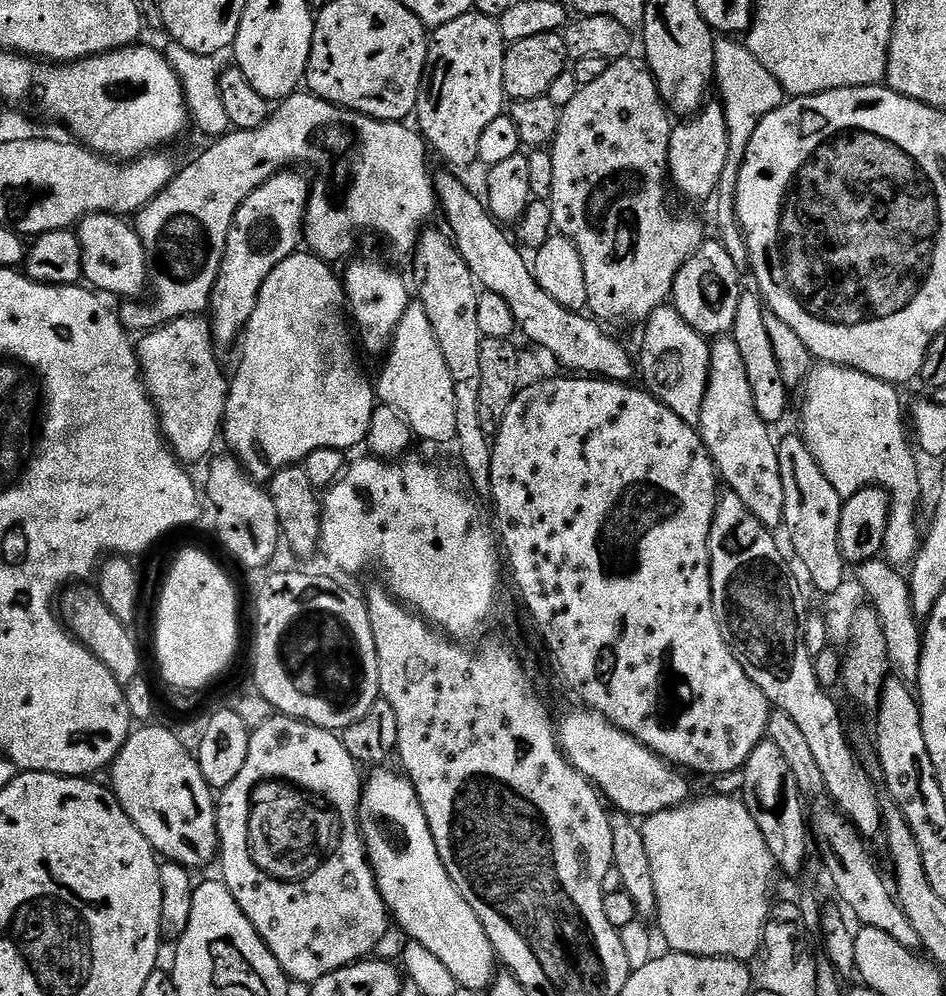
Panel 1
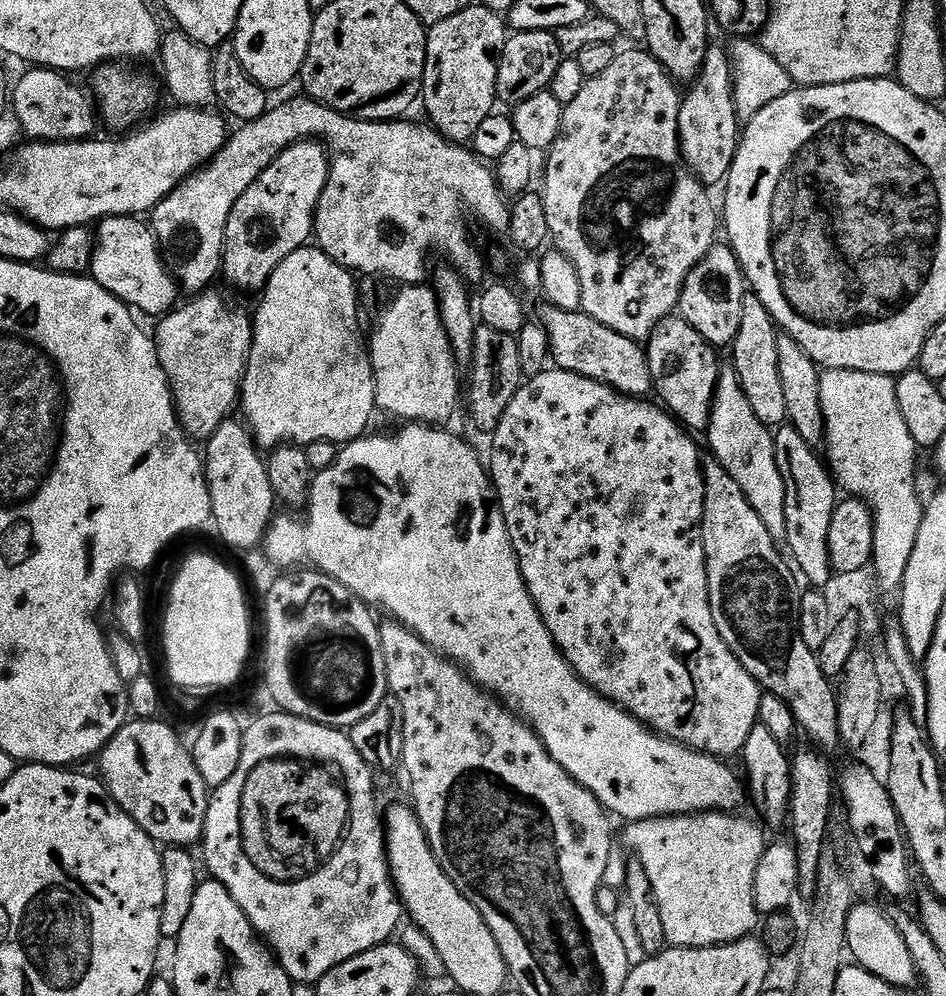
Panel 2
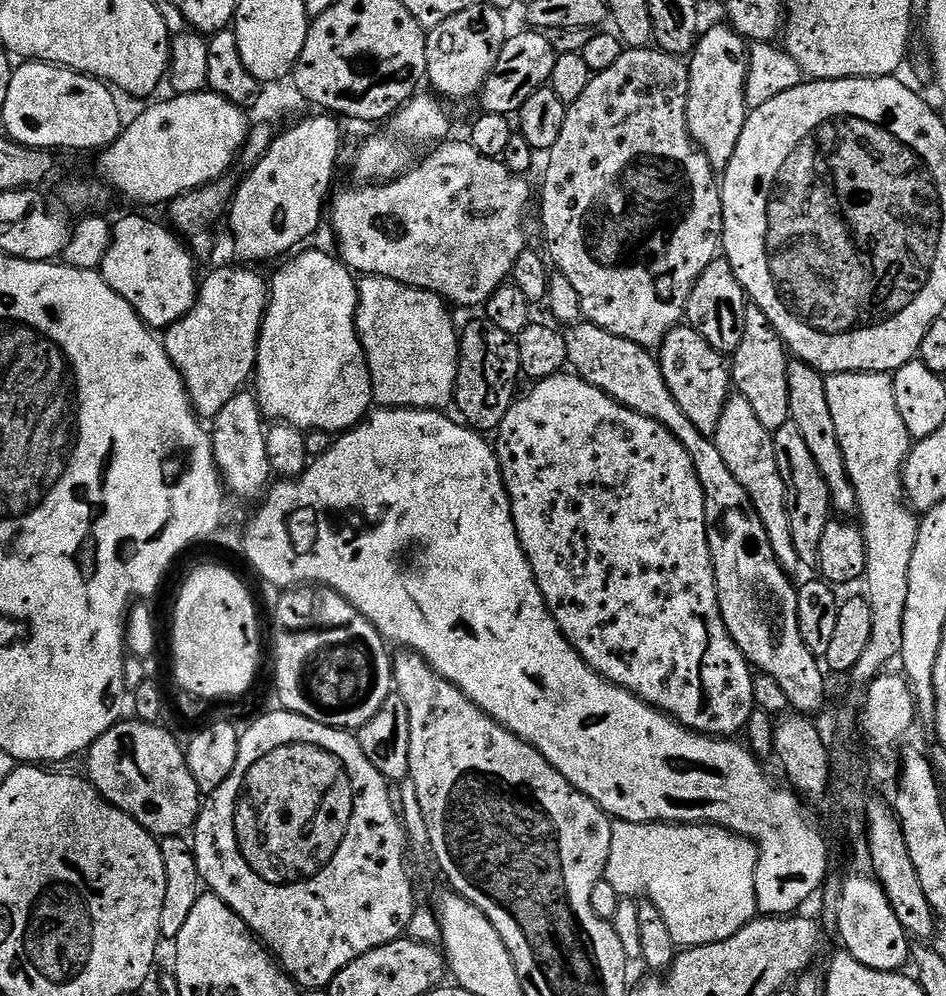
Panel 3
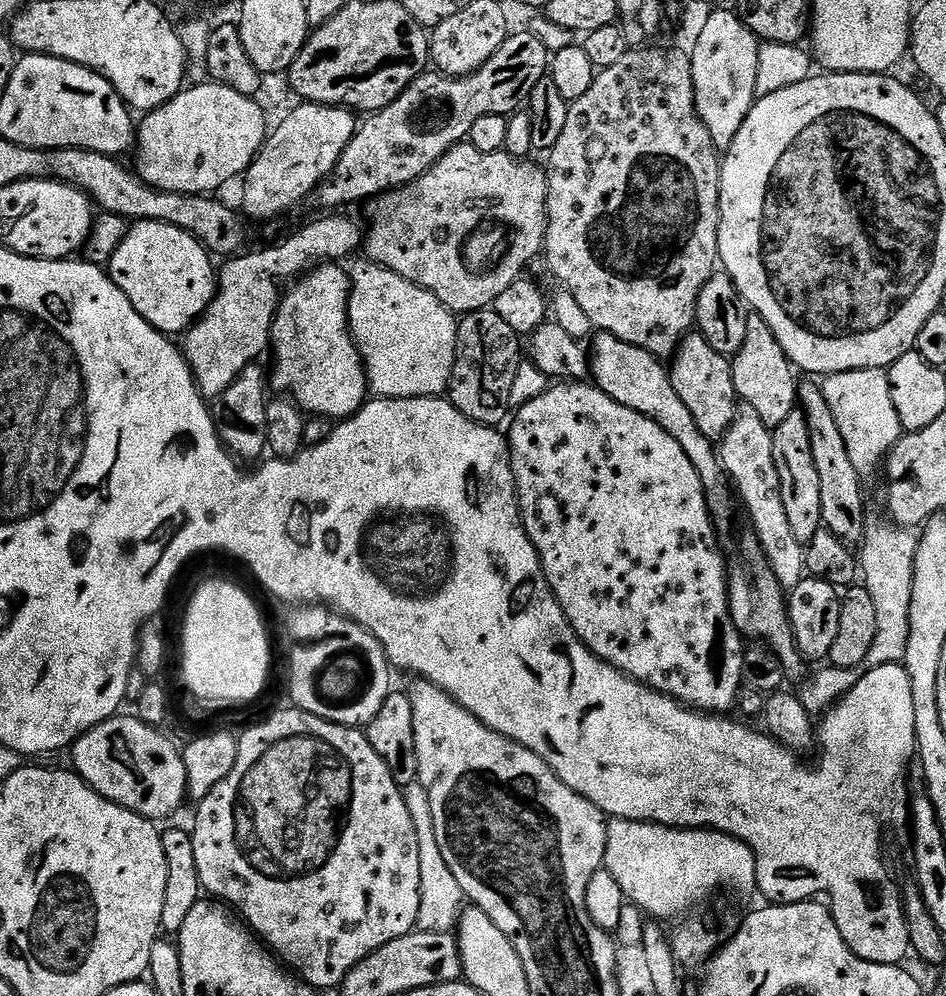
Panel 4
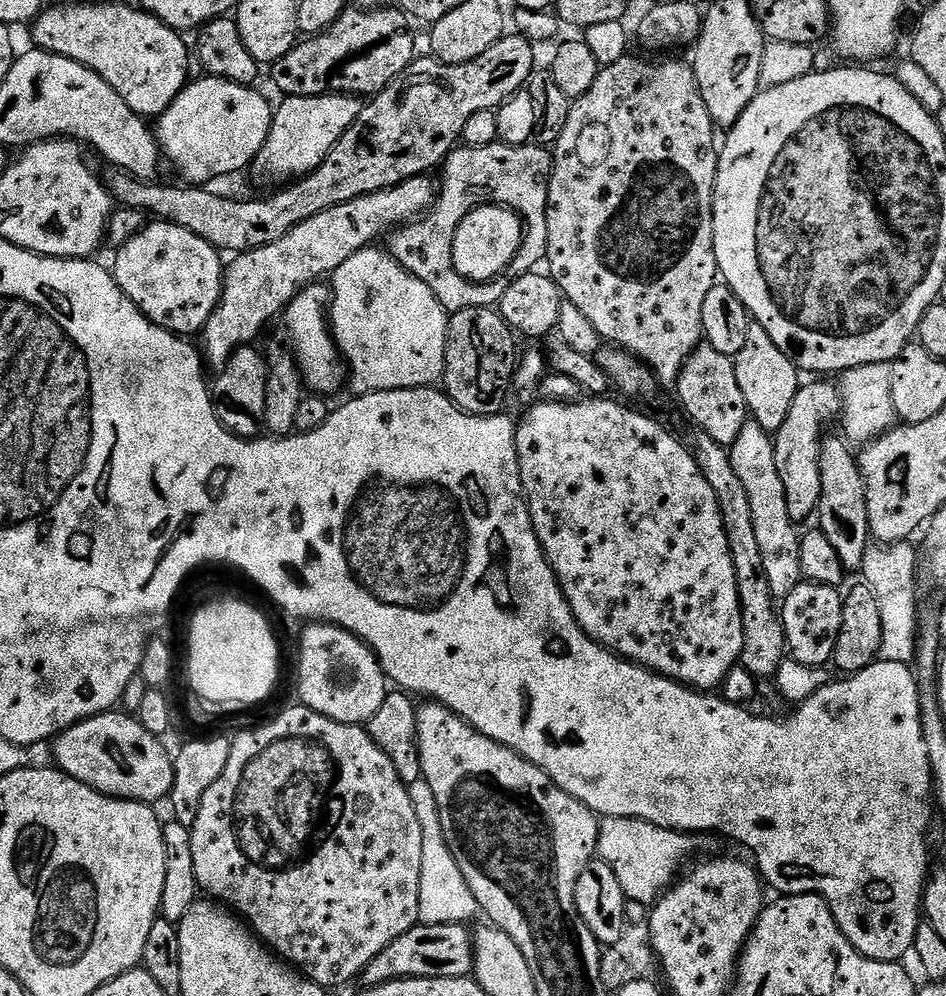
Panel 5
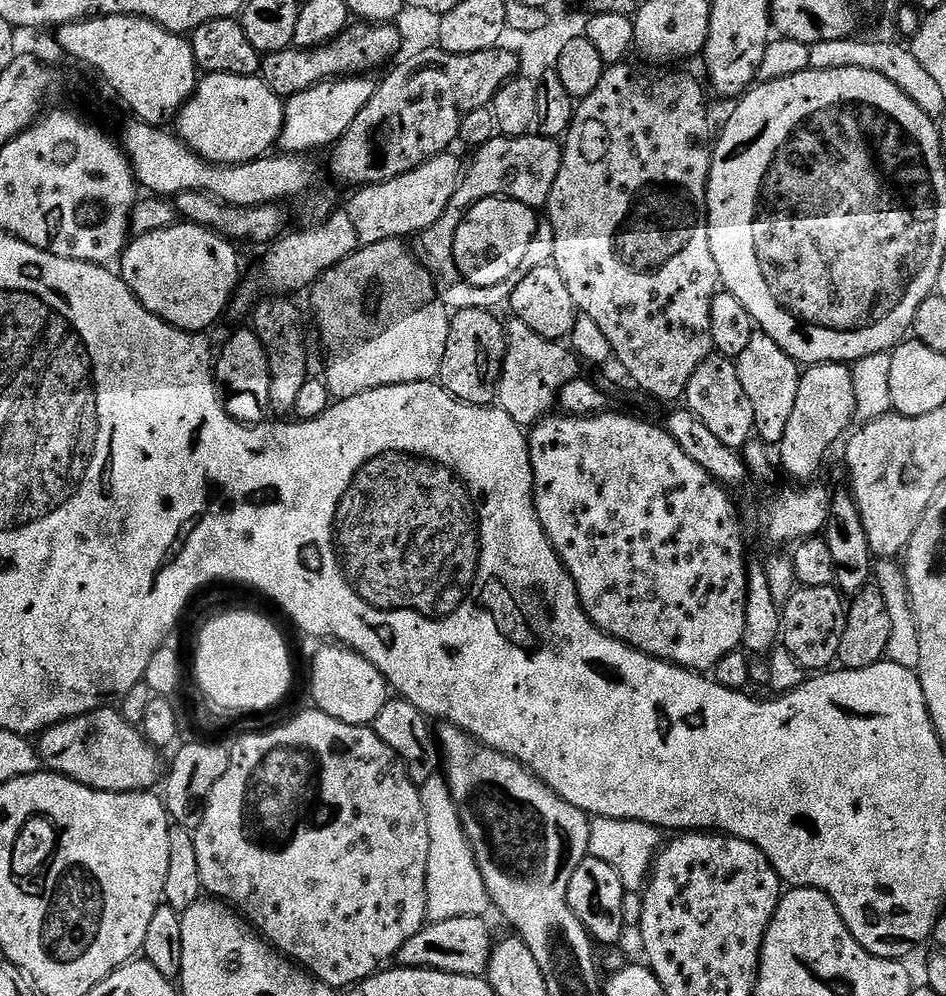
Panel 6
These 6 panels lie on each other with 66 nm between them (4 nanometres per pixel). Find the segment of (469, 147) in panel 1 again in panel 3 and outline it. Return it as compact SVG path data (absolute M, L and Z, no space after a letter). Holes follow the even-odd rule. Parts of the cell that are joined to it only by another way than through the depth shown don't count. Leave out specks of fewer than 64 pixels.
M478 2L454 18L446 18L437 28L427 33L426 62L428 63L427 83L432 83L431 91L448 96L461 96L468 100L484 87L486 78L502 54L502 46L510 35L505 13L499 8L491 8L486 2Z

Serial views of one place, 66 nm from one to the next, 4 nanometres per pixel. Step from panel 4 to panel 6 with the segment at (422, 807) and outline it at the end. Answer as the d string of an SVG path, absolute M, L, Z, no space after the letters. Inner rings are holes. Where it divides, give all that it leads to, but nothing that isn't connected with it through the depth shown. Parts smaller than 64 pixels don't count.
M443 775L430 777L425 784L419 785L422 806L426 810L426 826L430 826L430 862L426 870L426 894L428 895L428 920L446 922L446 918L466 918L467 916L484 916L490 908L486 884L476 866L472 848L468 845L466 834L460 825L458 810L452 801L448 782Z

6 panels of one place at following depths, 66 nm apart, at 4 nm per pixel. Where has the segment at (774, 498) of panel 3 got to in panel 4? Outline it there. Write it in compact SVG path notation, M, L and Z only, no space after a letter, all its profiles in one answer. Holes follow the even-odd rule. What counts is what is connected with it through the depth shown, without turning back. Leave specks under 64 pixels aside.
M741 403L736 417L726 430L723 440L719 441L718 451L724 470L738 493L739 503L750 519L750 526L756 532L758 542L766 554L768 564L774 570L774 578L785 590L798 586L806 577L804 566L805 545L794 538L790 522L786 518L786 506L782 506L782 482L778 478L778 466L774 466L774 442L772 429L758 418L754 406Z

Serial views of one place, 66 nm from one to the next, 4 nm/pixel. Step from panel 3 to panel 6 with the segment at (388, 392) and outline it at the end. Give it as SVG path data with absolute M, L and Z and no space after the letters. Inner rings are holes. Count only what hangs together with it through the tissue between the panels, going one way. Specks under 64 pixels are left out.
M403 239L383 240L377 244L366 244L360 247L350 258L346 258L338 266L334 266L324 276L320 277L310 289L312 295L312 308L316 311L316 324L320 327L320 340L328 351L328 369L322 373L322 379L328 385L328 393L333 401L354 398L354 394L362 394L366 390L374 390L382 386L394 386L395 384L409 384L410 382L435 381L440 375L442 358L446 354L446 338L450 334L450 309L441 302L440 295L436 292L436 283L432 281L432 275L420 264L415 255L410 254Z

